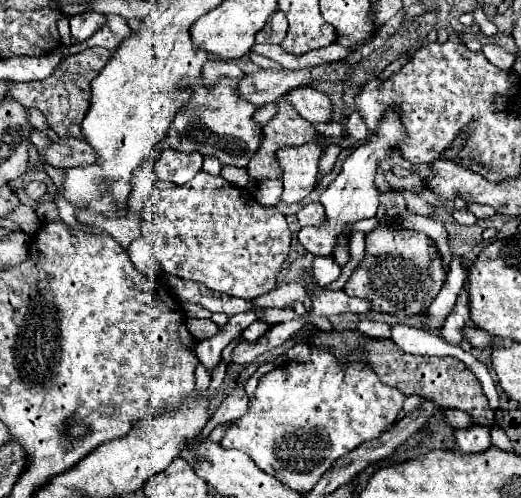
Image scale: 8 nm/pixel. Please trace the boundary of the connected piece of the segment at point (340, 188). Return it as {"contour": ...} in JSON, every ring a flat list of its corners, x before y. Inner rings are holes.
{"contour":[[392,110,384,114,378,134,374,134,372,138,368,138,366,144,358,146,346,160,342,166,342,172,334,178,334,182,327,187,320,197,320,203,325,208,326,222,320,228,314,226,306,226,298,232,298,240,300,244,306,248,306,252,314,254,314,256,334,256,334,248,340,240,340,236,348,236,352,234,352,224,364,218,374,218,376,210,378,210,378,188,374,184,374,174,378,164,390,156,390,152,396,148,396,144,404,138,404,126,400,122,400,116]]}

